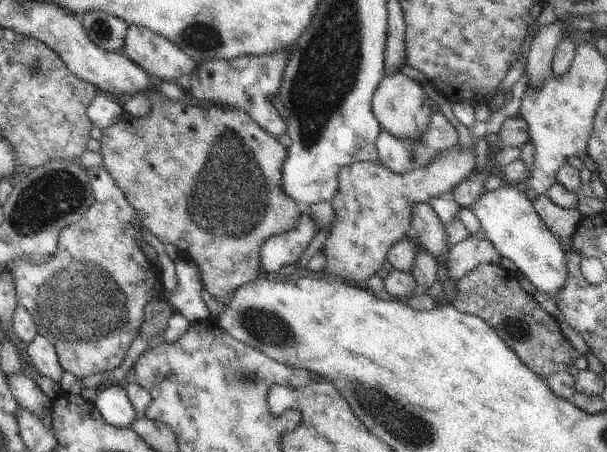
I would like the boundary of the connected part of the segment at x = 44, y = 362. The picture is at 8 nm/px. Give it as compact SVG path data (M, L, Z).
M37 334L28 345L28 354L34 366L42 376L48 376L54 382L60 383L63 368L59 363L56 347L44 335Z

